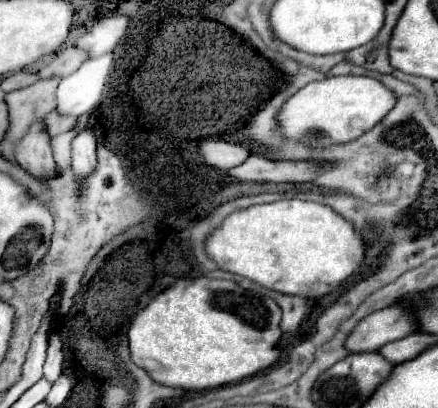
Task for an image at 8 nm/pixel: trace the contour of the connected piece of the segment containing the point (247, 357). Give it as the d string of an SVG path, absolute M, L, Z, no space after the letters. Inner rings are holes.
M181 277L165 291L155 295L129 325L129 355L131 361L143 367L153 381L181 389L211 389L227 383L237 383L261 369L271 367L279 359L275 347L281 329L281 309L275 299L245 291L235 281L209 279L209 277Z

